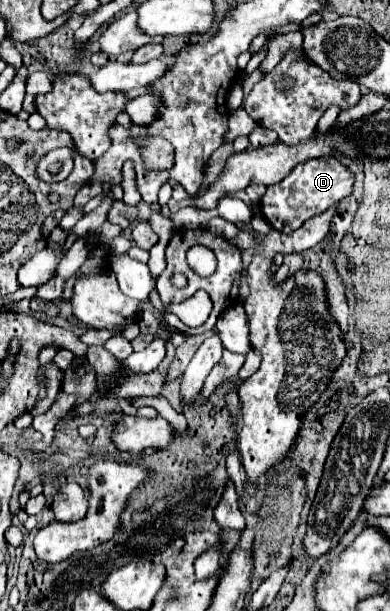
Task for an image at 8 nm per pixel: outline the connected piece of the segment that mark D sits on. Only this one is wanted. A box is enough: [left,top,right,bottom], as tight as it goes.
[261,157,353,233]

